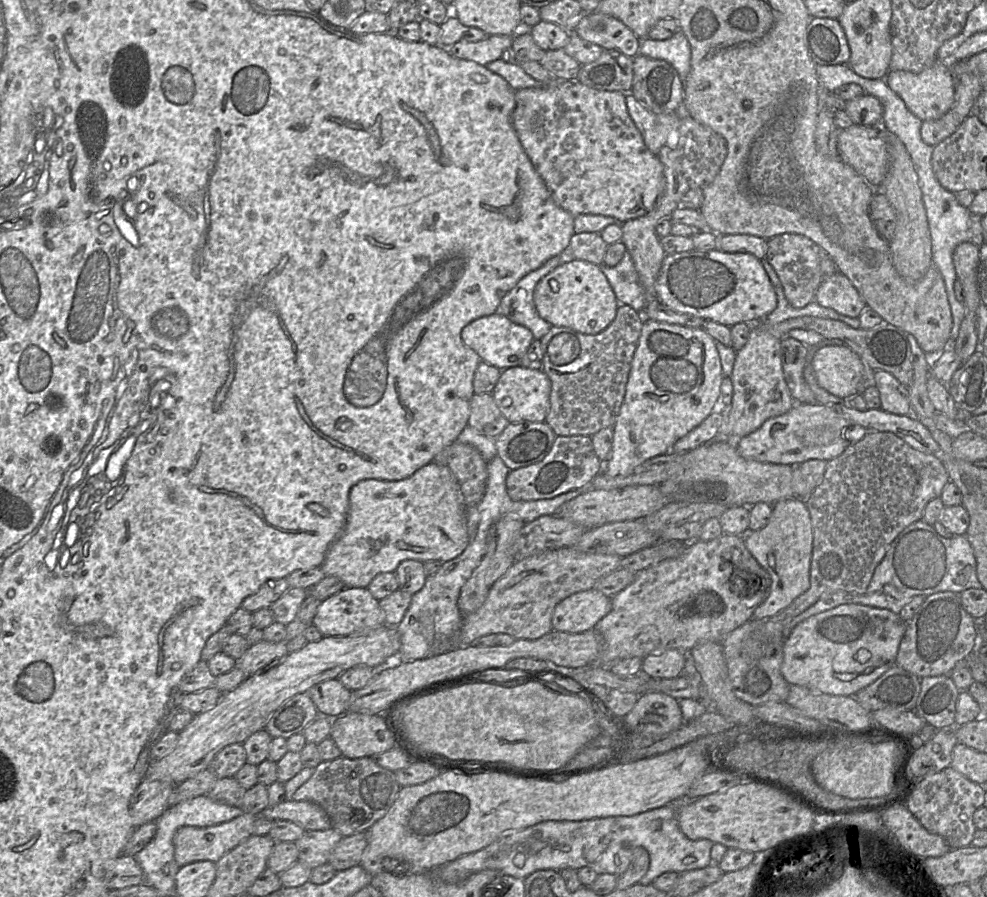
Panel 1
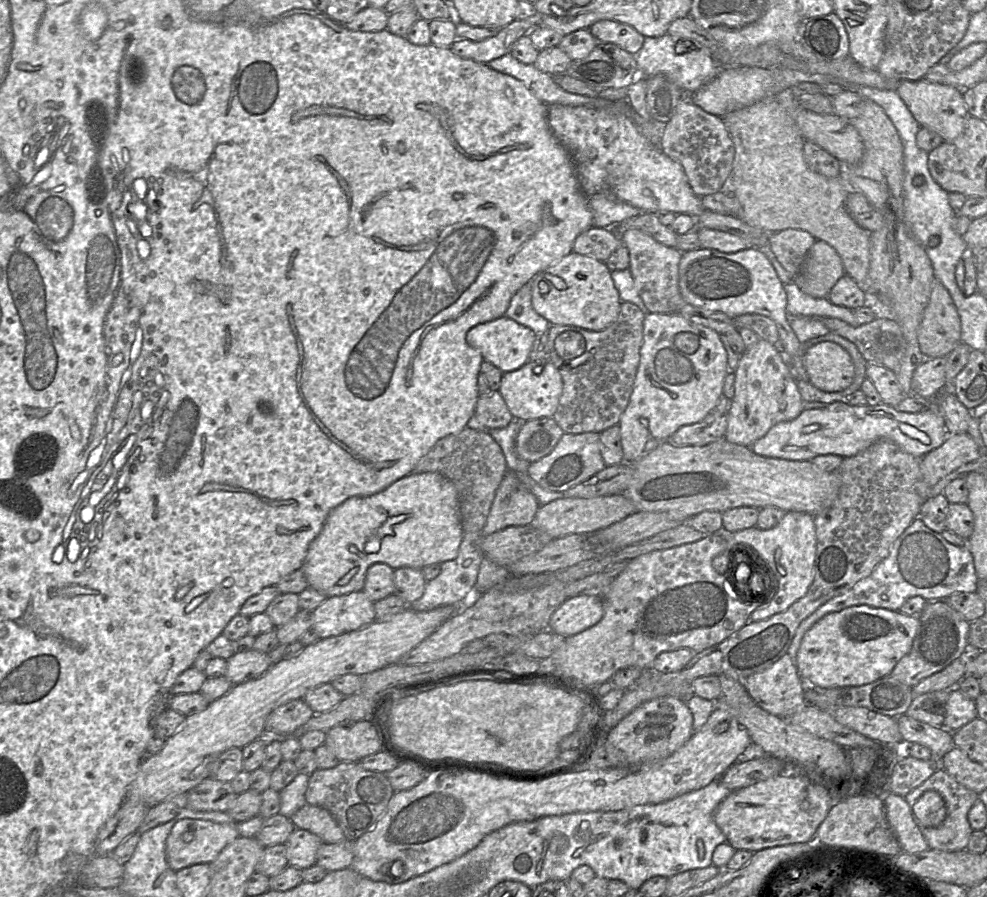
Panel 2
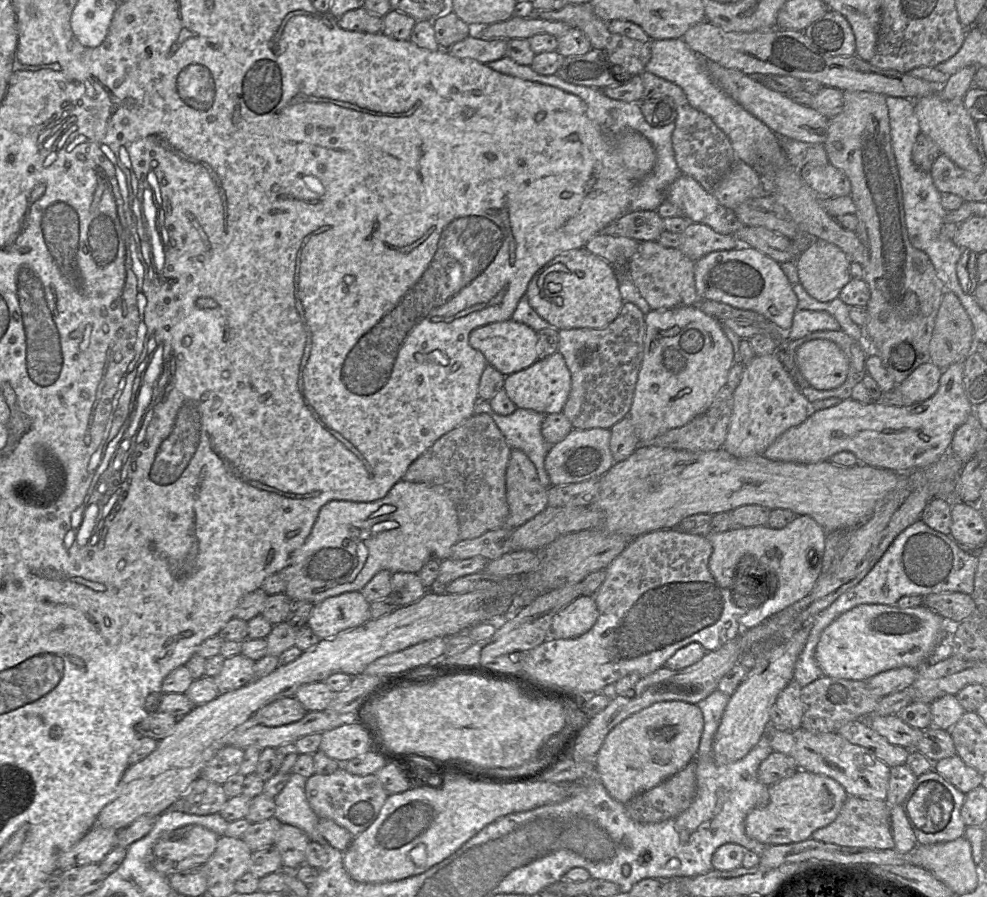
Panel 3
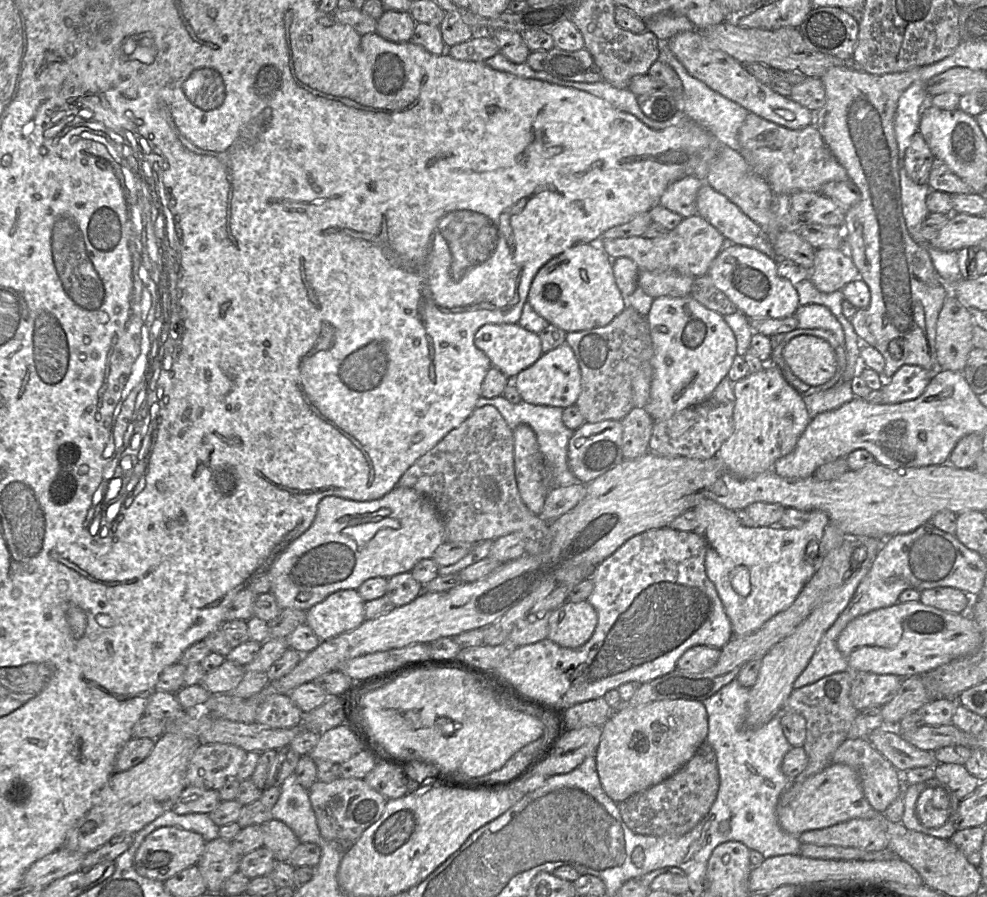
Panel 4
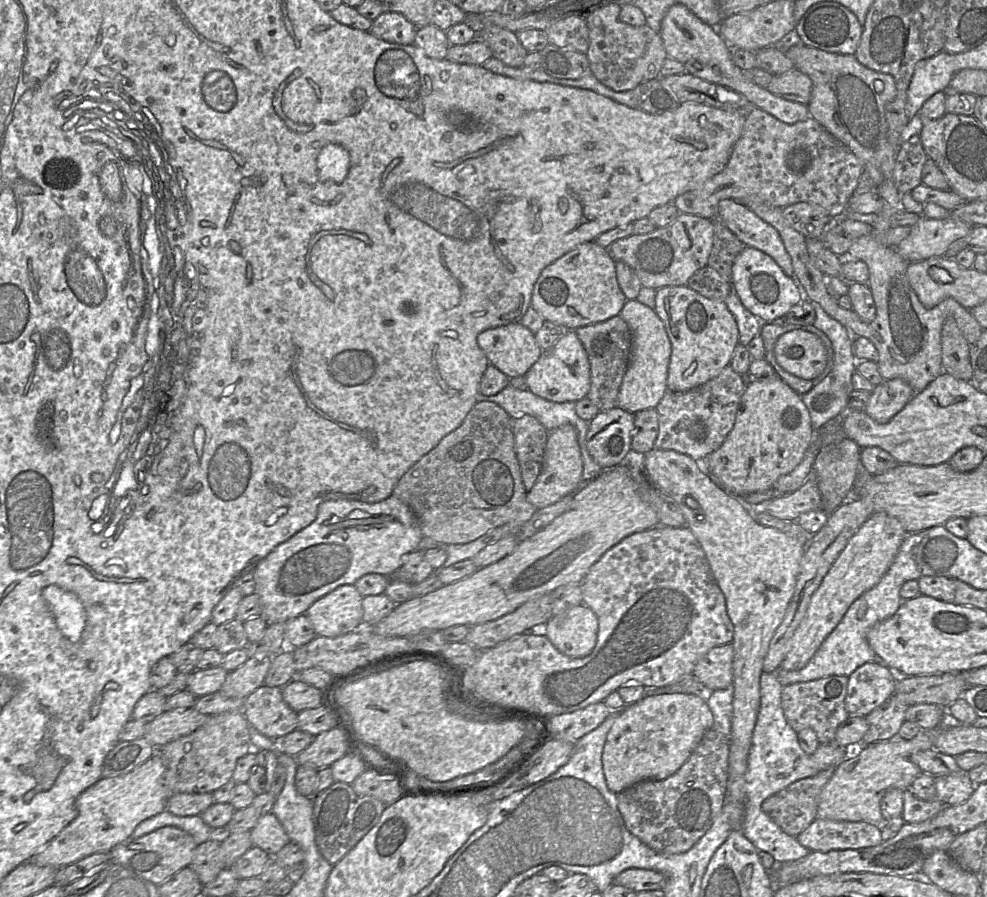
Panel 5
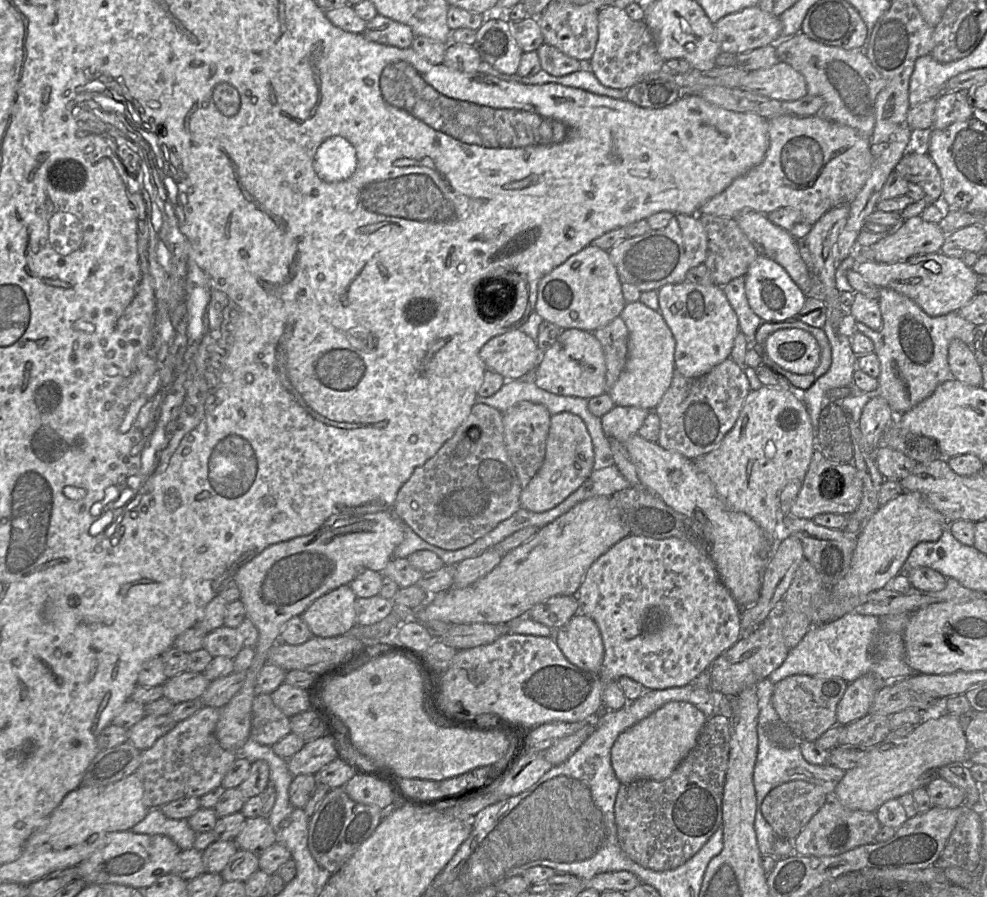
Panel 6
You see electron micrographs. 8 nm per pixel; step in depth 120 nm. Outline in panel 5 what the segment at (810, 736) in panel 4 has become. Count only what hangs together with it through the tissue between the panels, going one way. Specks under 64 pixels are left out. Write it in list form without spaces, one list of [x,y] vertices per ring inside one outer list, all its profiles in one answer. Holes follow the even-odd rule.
[[[830,676],[784,686],[781,693],[782,709],[792,729],[795,732],[813,729],[820,744],[835,744],[837,728],[850,717],[845,708],[848,680],[847,676]],[[836,767],[799,779],[762,802],[762,811],[786,834],[797,837],[817,818],[818,796]]]

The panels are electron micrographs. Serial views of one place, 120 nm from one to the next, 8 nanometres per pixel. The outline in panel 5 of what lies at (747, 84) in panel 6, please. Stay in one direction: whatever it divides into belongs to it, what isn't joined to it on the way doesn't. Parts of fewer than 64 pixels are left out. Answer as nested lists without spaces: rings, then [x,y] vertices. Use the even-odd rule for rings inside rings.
[[[793,68],[780,75],[773,75],[766,89],[784,99],[808,105],[811,95],[811,79]]]

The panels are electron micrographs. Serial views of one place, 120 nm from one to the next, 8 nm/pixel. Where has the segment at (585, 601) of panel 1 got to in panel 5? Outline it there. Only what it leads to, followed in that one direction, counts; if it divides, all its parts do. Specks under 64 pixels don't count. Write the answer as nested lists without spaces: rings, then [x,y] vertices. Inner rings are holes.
[[[584,603],[552,615],[545,624],[549,641],[569,657],[585,657],[595,647],[598,618]]]

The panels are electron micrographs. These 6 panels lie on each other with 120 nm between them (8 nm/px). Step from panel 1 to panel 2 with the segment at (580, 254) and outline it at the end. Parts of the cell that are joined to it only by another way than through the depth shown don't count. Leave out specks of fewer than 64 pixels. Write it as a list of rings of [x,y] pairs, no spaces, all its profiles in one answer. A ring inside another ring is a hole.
[[[591,227],[576,238],[573,252],[605,262],[622,245],[619,233],[613,229]]]

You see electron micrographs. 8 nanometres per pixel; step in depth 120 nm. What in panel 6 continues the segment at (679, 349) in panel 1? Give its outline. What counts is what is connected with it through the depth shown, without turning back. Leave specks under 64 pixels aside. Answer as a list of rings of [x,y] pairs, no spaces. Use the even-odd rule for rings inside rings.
[[[684,281],[657,291],[659,311],[675,339],[675,370],[685,377],[700,377],[730,357],[739,322],[721,286]]]

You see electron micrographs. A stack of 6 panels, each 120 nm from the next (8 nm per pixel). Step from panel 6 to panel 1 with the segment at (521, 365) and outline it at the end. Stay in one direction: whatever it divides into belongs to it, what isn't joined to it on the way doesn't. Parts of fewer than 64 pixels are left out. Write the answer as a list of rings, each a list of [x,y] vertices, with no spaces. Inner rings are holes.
[[[499,312],[478,318],[467,324],[462,329],[461,338],[463,343],[473,349],[482,361],[501,371],[520,366],[528,347],[535,340],[533,333],[527,327],[512,322]]]

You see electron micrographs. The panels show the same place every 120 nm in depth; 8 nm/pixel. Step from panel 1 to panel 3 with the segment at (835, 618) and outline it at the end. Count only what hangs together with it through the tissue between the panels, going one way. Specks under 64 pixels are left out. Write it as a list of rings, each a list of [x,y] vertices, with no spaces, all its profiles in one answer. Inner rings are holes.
[[[862,604],[843,613],[822,632],[816,646],[815,658],[823,676],[846,680],[868,680],[887,670],[924,665],[945,635],[946,620],[924,605],[899,608],[896,605]]]

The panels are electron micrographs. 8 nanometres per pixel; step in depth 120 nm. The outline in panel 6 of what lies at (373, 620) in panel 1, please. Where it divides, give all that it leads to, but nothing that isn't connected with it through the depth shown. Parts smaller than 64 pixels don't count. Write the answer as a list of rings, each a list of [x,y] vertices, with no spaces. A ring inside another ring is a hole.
[[[342,585],[316,599],[301,617],[312,636],[345,635],[356,626],[356,599],[351,587]]]

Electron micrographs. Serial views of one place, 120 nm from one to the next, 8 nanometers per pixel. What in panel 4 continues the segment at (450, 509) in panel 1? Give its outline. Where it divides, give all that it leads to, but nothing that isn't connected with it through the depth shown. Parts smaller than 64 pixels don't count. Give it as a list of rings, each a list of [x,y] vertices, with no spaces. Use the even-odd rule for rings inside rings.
[[[396,486],[384,496],[369,501],[356,501],[338,496],[326,496],[317,505],[311,526],[291,542],[274,560],[268,570],[270,592],[278,606],[307,611],[339,590],[355,589],[375,577],[390,577],[411,572],[422,559],[432,558],[436,549],[446,541],[442,517],[436,505],[414,489]]]

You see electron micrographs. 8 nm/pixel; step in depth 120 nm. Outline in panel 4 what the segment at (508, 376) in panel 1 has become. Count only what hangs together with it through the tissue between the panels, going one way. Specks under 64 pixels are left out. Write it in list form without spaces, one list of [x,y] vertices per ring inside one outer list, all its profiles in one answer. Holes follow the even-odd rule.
[[[563,343],[549,352],[542,353],[532,365],[520,371],[512,382],[521,399],[527,403],[566,408],[575,404],[580,394],[581,372],[572,348]]]

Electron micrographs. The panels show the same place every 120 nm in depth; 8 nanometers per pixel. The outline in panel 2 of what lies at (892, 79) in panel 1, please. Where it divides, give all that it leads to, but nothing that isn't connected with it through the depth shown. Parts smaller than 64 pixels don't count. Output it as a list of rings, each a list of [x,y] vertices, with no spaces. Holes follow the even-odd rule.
[[[921,79],[917,81],[900,81],[896,92],[921,127],[936,132],[944,141],[952,141],[962,134],[969,116],[963,90]]]

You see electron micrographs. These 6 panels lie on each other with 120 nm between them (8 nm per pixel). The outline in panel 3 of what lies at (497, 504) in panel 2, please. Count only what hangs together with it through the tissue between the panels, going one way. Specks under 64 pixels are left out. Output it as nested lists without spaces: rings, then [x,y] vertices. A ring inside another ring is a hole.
[[[511,449],[506,468],[506,499],[509,513],[504,527],[511,529],[548,506],[548,489],[539,481],[532,461],[519,449]]]

